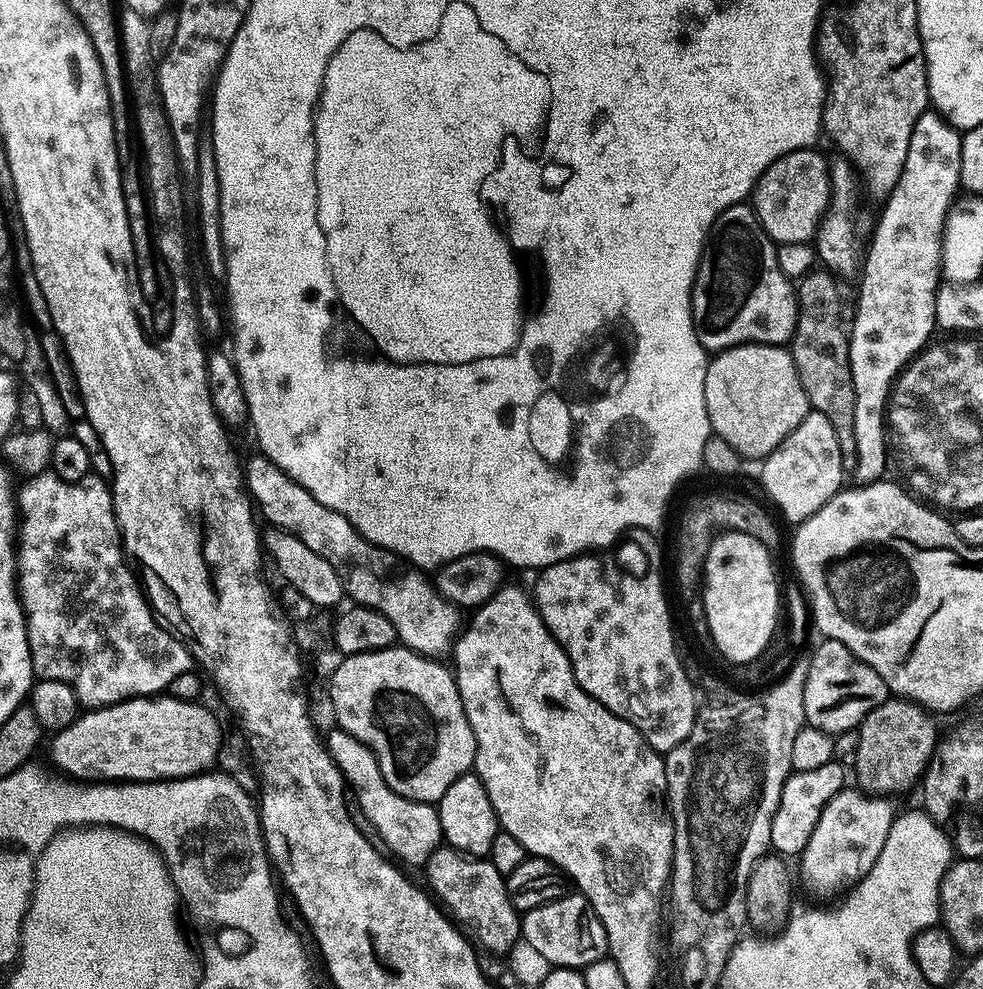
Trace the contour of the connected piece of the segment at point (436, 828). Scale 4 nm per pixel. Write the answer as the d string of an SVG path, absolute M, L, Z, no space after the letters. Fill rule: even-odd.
M340 752L328 753L351 790L353 799L362 808L362 814L379 832L385 847L408 864L423 865L443 841L439 809L435 805L418 803L398 795L388 783L384 788L360 788L360 776L364 776L364 780L372 780L372 784L376 784L376 780L384 780L379 767L368 768L368 764L360 764L356 756L352 756L352 764L348 764L348 756L340 756Z

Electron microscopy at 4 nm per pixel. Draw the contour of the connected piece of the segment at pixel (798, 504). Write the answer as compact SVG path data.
M815 410L808 411L800 425L771 454L763 457L762 464L760 480L764 483L764 492L776 503L775 511L791 522L813 516L845 483L846 461L838 446L838 434L834 434L834 426L830 426L826 414Z

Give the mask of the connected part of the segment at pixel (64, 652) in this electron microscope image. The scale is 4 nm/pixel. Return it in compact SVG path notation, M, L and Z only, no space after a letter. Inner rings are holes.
M48 470L43 471L40 475L29 475L24 481L26 481L25 484L18 488L18 543L14 548L15 578L18 581L18 597L23 608L24 621L28 627L28 646L33 673L40 680L66 682L76 693L77 701L85 709L91 710L115 706L121 704L123 700L132 700L136 696L153 697L163 693L178 674L193 671L194 661L191 652L185 648L183 640L173 635L154 615L145 593L142 591L141 581L125 557L124 546L120 539L120 527L112 509L111 487L105 481L103 484L95 474L89 474L76 483L68 483Z

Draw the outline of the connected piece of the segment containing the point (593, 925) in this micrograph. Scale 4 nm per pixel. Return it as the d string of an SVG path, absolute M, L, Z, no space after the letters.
M579 894L563 896L523 913L520 931L523 943L528 943L535 955L546 958L550 965L557 968L583 970L608 956L606 930L590 902Z

